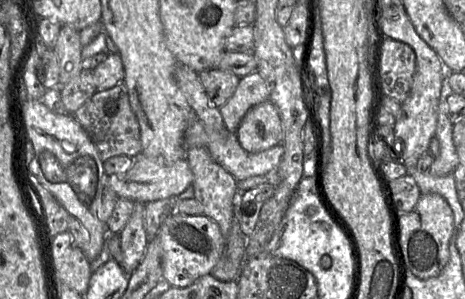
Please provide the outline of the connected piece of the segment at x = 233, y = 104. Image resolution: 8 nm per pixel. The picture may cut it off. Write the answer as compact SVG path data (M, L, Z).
M255 71L245 77L241 77L234 95L219 109L226 129L231 133L236 133L246 113L253 106L269 100L269 94L266 81L258 72Z

